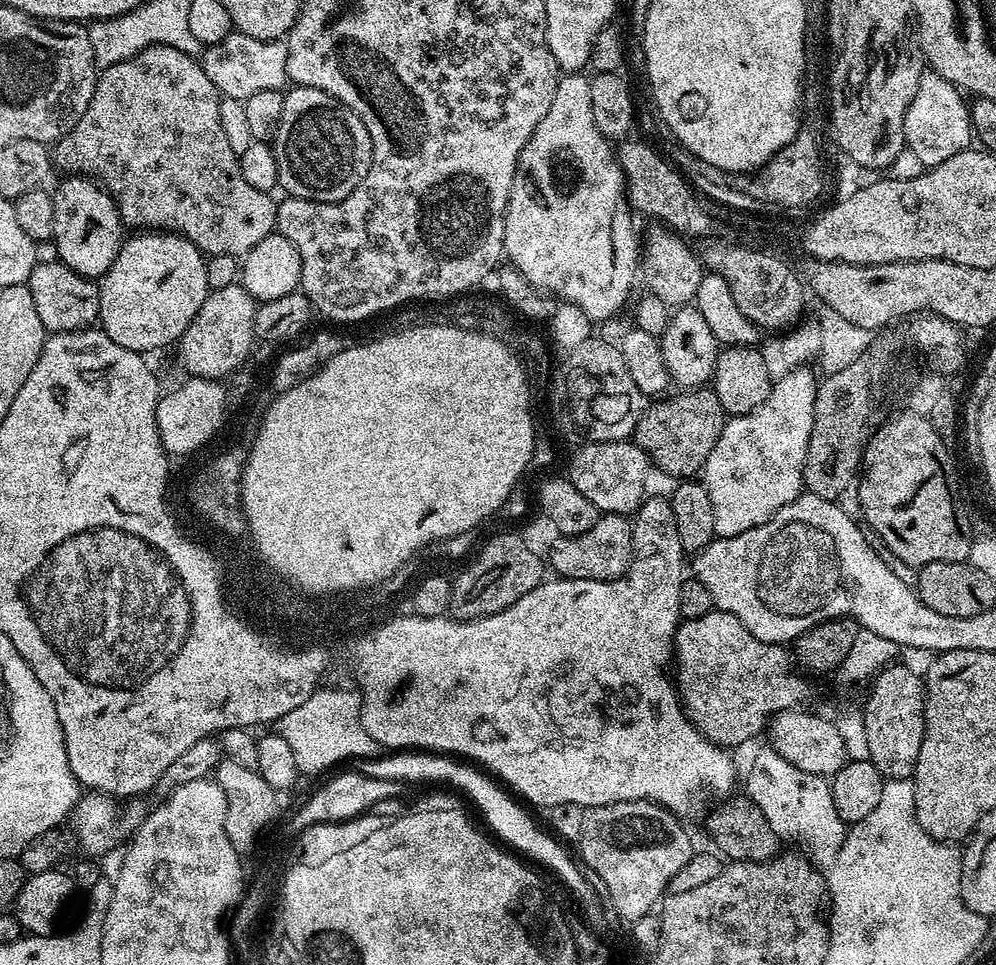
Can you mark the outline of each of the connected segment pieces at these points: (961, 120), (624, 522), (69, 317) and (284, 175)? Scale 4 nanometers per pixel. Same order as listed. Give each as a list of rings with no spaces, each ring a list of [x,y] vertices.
[[[921,71],[918,88],[914,90],[914,98],[906,110],[904,143],[907,151],[918,154],[918,162],[922,162],[925,169],[946,162],[946,158],[954,158],[954,154],[964,151],[973,143],[974,129],[970,104],[964,99],[965,93],[937,72]]]
[[[605,512],[586,530],[586,534],[577,536],[566,536],[557,539],[557,544],[549,550],[546,555],[547,563],[550,565],[557,577],[566,580],[616,580],[624,576],[632,564],[634,549],[632,547],[632,520],[627,515],[619,512]]]
[[[41,259],[32,268],[26,281],[38,318],[42,318],[45,333],[77,332],[91,328],[100,318],[100,286],[89,276],[70,270],[70,266],[60,263],[59,259]]]
[[[292,86],[284,92],[282,118],[274,137],[276,161],[278,162],[279,187],[285,188],[289,197],[297,200],[313,200],[319,204],[333,204],[346,198],[366,178],[372,161],[372,143],[362,118],[354,114],[342,102],[317,88]]]

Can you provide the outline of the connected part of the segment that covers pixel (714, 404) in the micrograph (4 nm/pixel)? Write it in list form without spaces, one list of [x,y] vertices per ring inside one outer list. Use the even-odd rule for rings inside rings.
[[[710,386],[679,394],[681,396],[670,400],[657,399],[645,407],[634,433],[634,442],[666,475],[692,478],[703,469],[706,458],[710,458],[710,450],[714,450],[714,442],[718,442],[718,434],[724,429],[726,414],[722,402],[718,402],[718,394]]]

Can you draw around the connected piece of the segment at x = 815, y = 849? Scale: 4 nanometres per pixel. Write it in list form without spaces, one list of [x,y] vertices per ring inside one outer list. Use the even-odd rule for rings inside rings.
[[[764,746],[752,760],[746,786],[748,798],[766,815],[777,837],[786,842],[799,842],[801,849],[806,848],[807,858],[822,870],[833,864],[845,841],[848,826],[838,816],[831,785],[825,777],[800,770],[771,746]]]

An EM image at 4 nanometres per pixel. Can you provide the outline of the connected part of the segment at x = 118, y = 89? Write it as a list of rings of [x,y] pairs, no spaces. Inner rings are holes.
[[[152,44],[149,48],[142,49],[137,56],[126,58],[117,64],[109,64],[97,75],[94,94],[90,98],[90,106],[86,106],[86,114],[78,118],[78,122],[72,127],[72,131],[60,137],[54,144],[54,164],[64,174],[79,174],[85,178],[91,178],[95,183],[103,186],[108,195],[112,197],[121,221],[128,224],[132,230],[163,230],[175,232],[185,236],[199,252],[208,256],[218,254],[230,254],[237,258],[243,258],[249,250],[262,242],[262,238],[273,235],[276,232],[276,206],[277,201],[262,190],[254,190],[246,178],[242,178],[240,169],[240,157],[234,150],[230,150],[230,142],[222,131],[222,118],[218,114],[220,110],[221,92],[207,77],[203,63],[195,55],[178,50],[174,46],[165,44]]]

